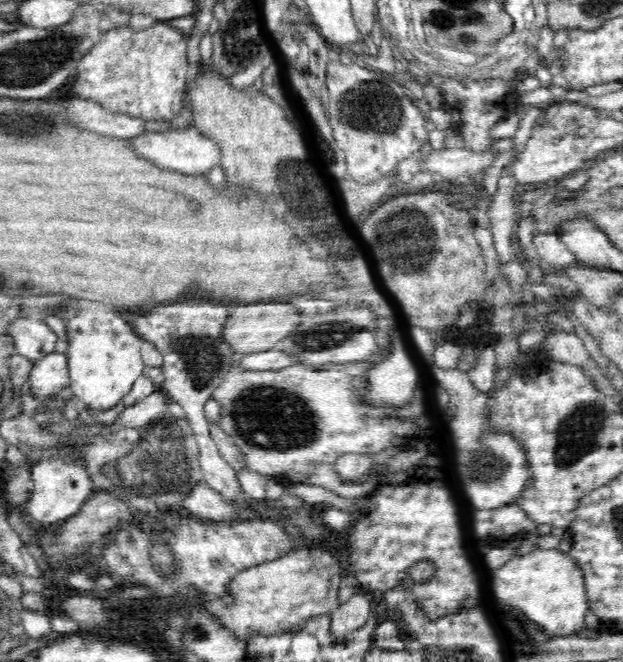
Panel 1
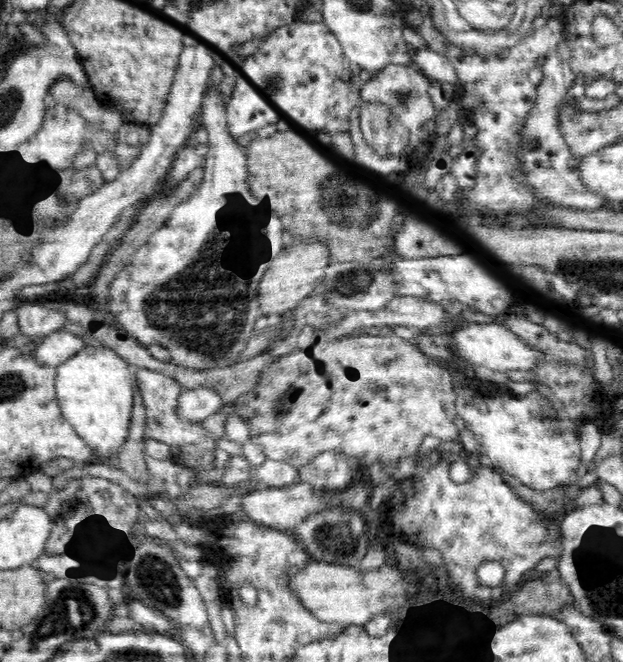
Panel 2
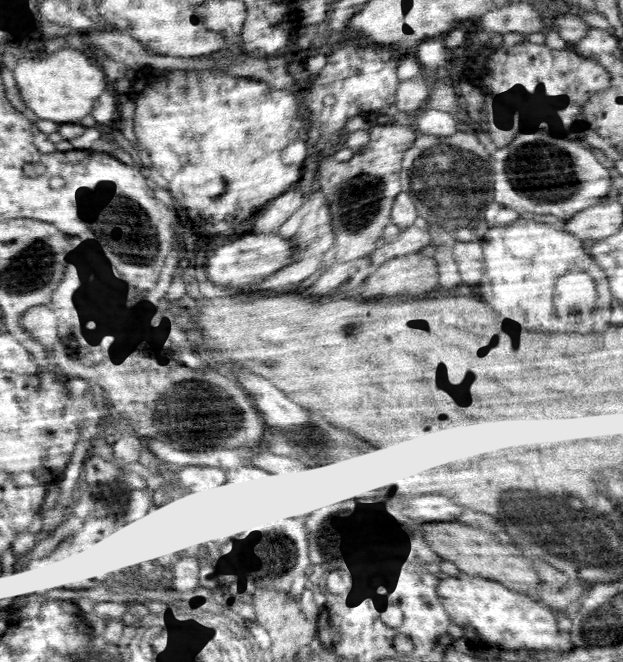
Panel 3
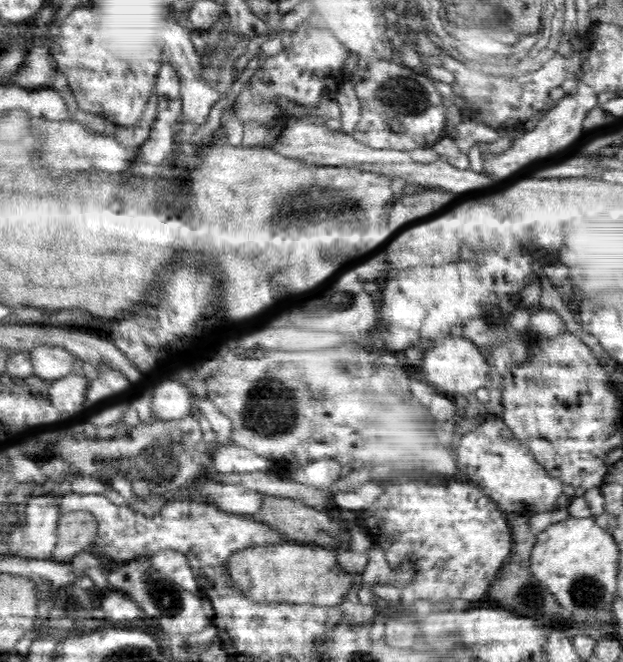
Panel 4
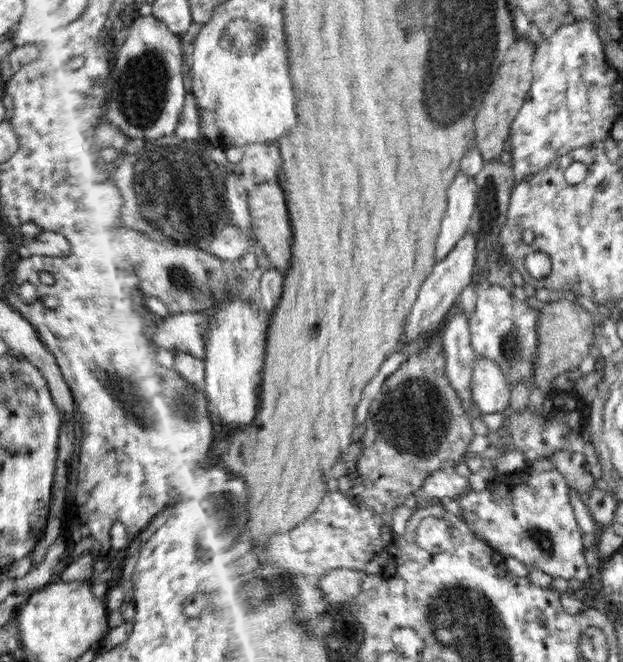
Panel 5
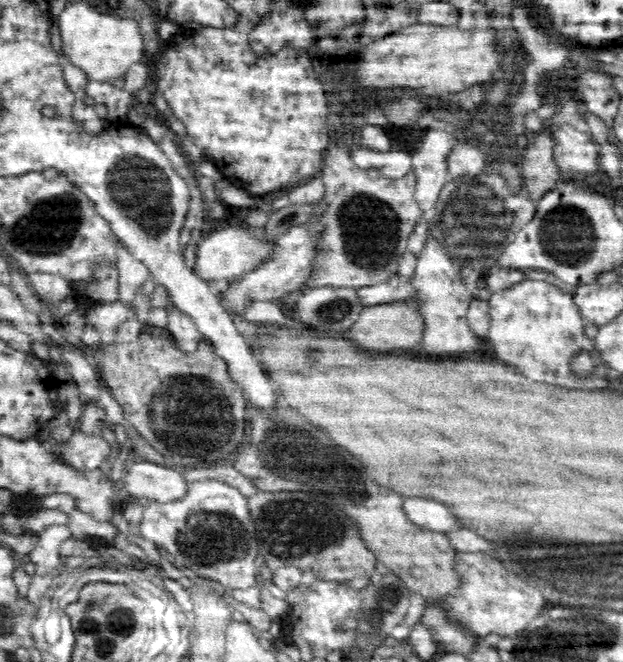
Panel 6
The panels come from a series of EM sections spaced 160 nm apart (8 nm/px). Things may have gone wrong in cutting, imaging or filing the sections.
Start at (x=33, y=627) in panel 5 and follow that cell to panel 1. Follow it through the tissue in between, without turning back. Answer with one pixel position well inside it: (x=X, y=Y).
(x=543, y=580)

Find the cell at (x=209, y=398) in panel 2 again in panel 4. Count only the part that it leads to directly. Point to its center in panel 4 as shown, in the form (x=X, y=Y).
(x=172, y=400)

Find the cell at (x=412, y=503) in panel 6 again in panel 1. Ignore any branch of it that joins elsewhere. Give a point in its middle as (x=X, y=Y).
(x=185, y=149)

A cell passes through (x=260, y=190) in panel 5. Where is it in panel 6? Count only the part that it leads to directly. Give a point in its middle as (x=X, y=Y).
(x=393, y=325)

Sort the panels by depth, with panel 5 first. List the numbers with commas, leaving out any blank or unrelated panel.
5, 3, 6, 1, 4, 2

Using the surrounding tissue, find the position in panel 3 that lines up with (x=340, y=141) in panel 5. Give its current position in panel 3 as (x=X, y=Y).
(x=481, y=365)

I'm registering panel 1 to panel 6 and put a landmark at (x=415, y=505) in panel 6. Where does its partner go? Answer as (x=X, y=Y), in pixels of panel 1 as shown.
(x=215, y=166)

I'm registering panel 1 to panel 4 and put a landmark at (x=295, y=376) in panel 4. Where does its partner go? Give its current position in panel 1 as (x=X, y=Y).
(x=308, y=385)

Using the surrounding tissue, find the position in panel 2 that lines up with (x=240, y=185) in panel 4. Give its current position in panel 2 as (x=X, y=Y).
(x=266, y=161)

